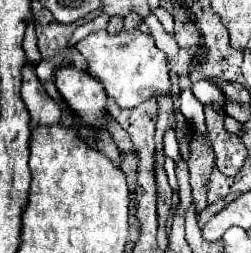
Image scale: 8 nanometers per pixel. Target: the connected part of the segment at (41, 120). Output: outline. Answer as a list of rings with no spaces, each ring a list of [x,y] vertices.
[[[29,64],[23,68],[21,98],[25,102],[29,116],[31,116],[31,122],[29,122],[31,128],[55,126],[57,122],[61,122],[63,108],[47,96],[43,84],[39,82],[39,78],[35,76],[35,70]]]

